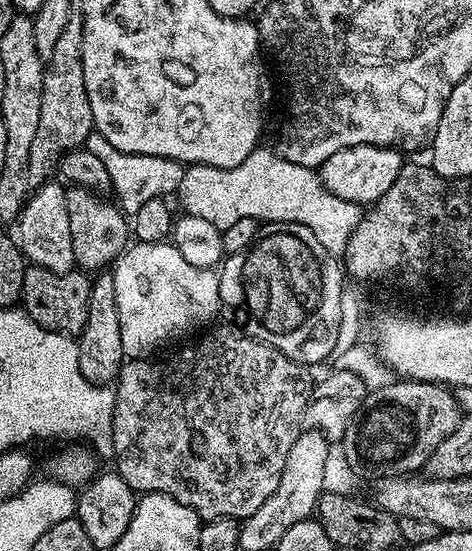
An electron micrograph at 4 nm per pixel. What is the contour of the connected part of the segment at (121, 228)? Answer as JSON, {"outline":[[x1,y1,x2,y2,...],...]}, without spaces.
{"outline":[[81,186,69,187,66,191,66,214,70,214,70,242,74,242,76,268,88,274,96,274,115,265,120,253,130,244,129,221,128,224,124,221,125,213,109,200]]}

